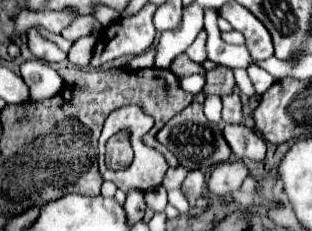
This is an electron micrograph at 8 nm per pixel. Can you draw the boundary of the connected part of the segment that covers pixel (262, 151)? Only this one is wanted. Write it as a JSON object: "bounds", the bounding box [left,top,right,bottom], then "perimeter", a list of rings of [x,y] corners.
{"bounds":[224,124,266,162],"perimeter":[[[230,124],[224,126],[224,138],[230,144],[236,158],[252,158],[256,162],[264,160],[266,156],[266,140],[254,128],[244,124]]]}

